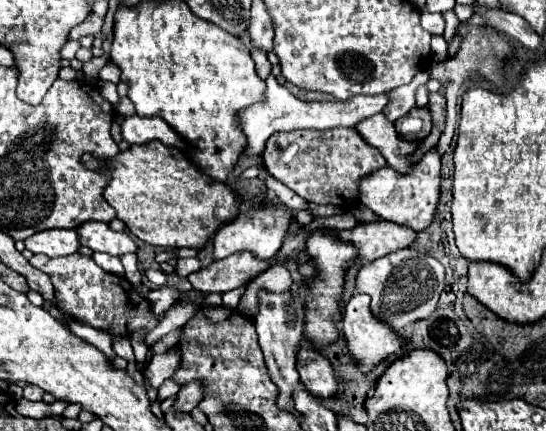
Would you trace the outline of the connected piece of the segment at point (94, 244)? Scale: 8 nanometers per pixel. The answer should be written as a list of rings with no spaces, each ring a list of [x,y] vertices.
[[[84,222],[76,228],[82,246],[92,248],[94,252],[106,252],[110,256],[122,256],[128,252],[138,252],[136,242],[126,232],[114,232],[104,222]]]

